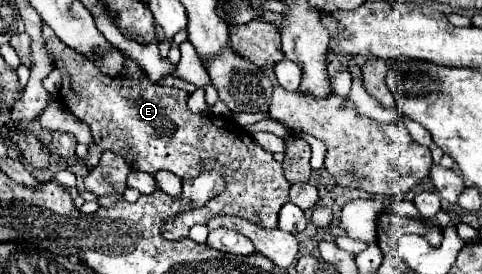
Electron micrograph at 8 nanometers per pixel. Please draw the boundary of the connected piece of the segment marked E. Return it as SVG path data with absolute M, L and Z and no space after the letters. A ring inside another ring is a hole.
M48 25L42 27L42 37L52 65L62 73L62 105L92 129L94 141L88 147L88 155L80 159L84 167L94 169L104 151L112 151L122 155L130 169L150 175L156 175L158 171L194 175L196 163L202 159L216 159L226 169L226 191L210 199L204 209L178 213L164 227L166 239L182 239L188 235L192 225L208 223L216 215L236 215L250 223L258 223L264 229L278 227L278 211L290 201L290 183L282 175L282 165L272 157L272 153L264 151L256 141L252 141L244 127L238 125L236 129L236 123L230 117L222 119L216 115L194 115L186 105L190 97L188 91L152 83L142 67L128 55L124 55L122 73L118 77L110 77L100 71L94 59L68 49Z

